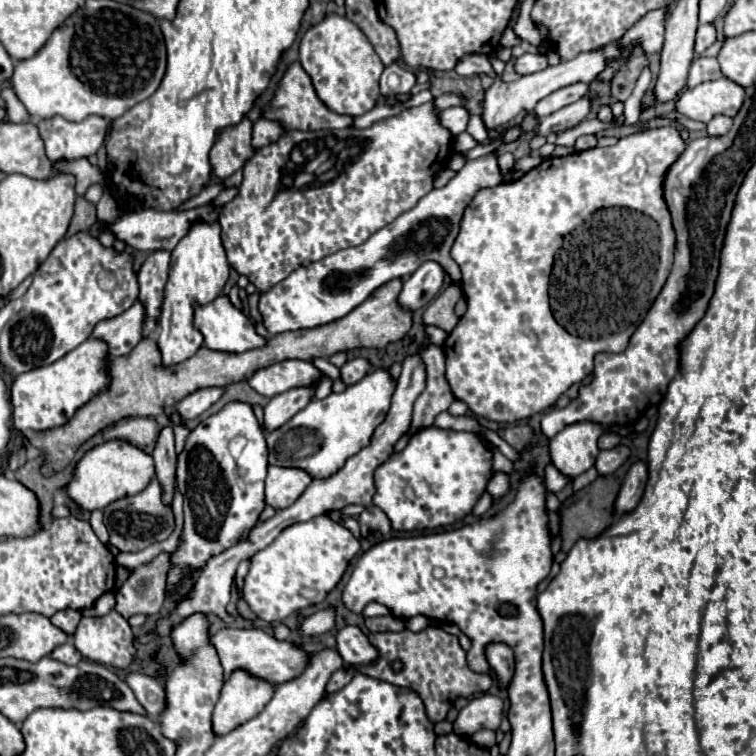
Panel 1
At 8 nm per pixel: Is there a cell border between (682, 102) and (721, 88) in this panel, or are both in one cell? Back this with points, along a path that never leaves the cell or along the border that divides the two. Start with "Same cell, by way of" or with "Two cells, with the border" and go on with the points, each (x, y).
Same cell, by way of (701, 97)

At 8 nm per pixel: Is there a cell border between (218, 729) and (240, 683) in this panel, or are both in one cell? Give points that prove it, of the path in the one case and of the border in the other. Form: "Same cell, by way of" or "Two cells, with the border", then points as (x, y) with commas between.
Same cell, by way of (233, 707)

